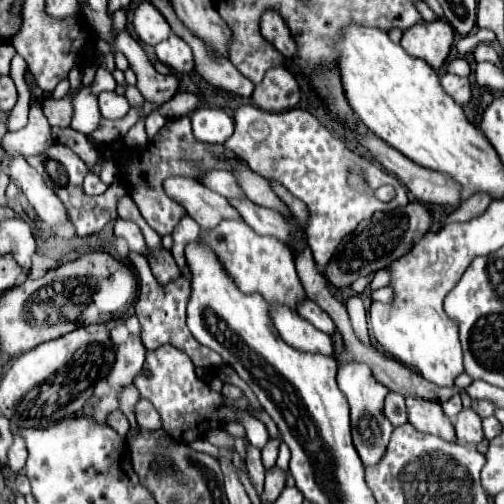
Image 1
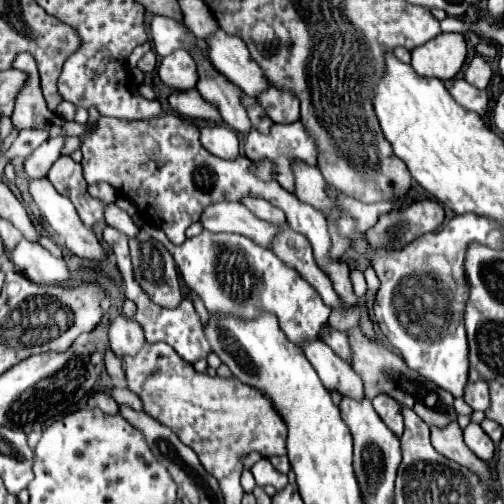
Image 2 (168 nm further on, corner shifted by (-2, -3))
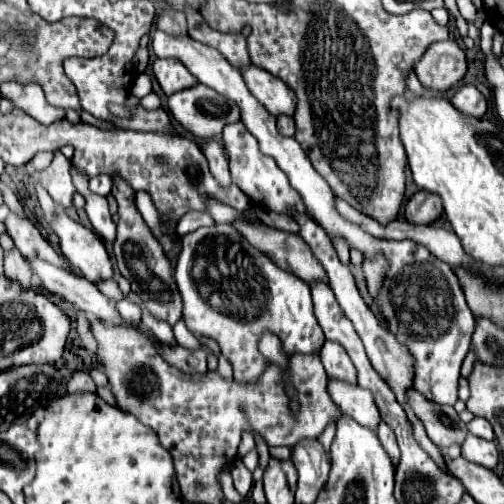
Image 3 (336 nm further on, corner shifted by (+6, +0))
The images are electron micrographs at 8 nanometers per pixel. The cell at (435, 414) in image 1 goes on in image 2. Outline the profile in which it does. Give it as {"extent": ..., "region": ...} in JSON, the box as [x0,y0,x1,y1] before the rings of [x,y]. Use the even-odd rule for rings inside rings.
{"extent":[430,422,488,484],"region":[[[458,422],[446,424],[444,428],[436,428],[430,426],[430,438],[432,438],[432,446],[442,452],[442,456],[446,456],[448,460],[454,460],[462,466],[468,466],[470,470],[474,470],[484,484],[488,484],[488,464],[482,462],[462,440],[462,428],[458,426]]]}

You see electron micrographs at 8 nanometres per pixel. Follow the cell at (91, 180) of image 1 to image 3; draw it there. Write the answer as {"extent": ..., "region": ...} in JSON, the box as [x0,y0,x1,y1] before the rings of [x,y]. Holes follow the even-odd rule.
{"extent":[90,175,112,195],"region":[[[96,175],[90,179],[90,189],[98,195],[110,195],[110,189],[112,189],[112,177],[108,175]]]}

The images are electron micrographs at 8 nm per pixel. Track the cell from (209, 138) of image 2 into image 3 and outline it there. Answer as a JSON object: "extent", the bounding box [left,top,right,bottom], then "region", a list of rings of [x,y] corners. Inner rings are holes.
{"extent":[202,141,232,187],"region":[[[210,141],[210,143],[204,145],[202,151],[204,151],[204,155],[210,163],[210,173],[212,173],[212,177],[216,177],[216,183],[220,183],[222,187],[232,185],[230,171],[228,171],[228,159],[224,155],[222,143],[220,141]]]}

